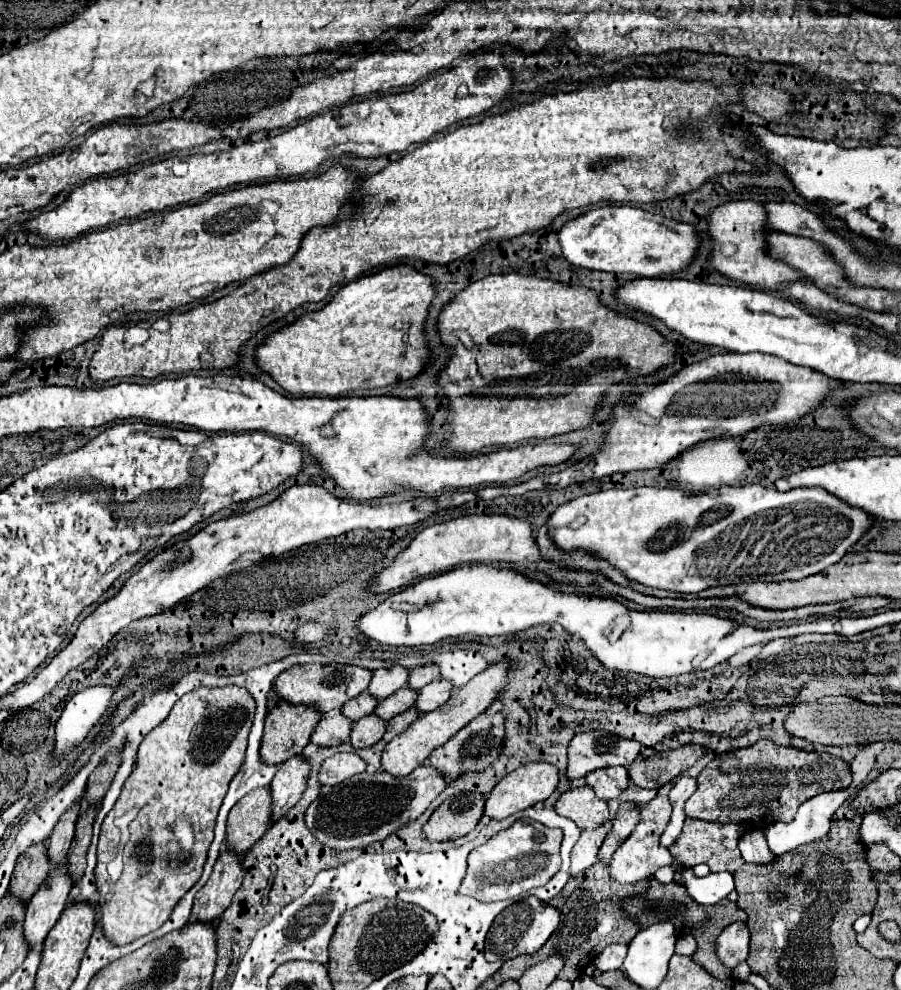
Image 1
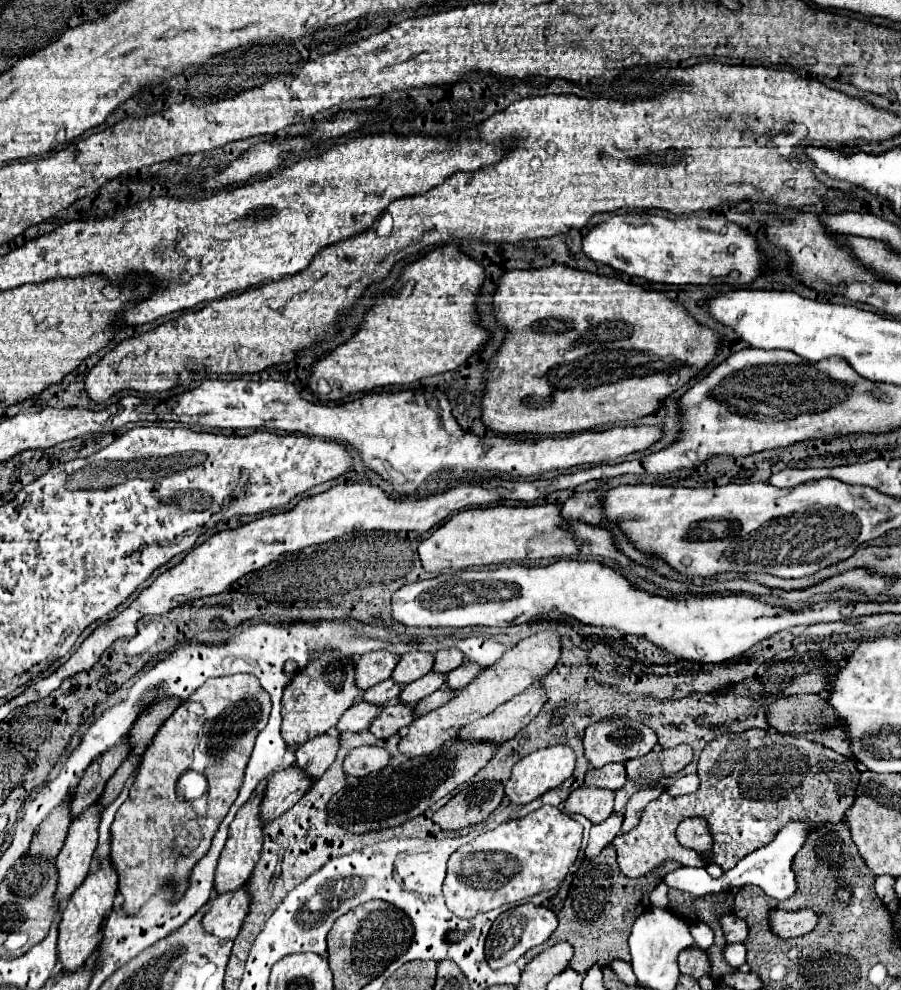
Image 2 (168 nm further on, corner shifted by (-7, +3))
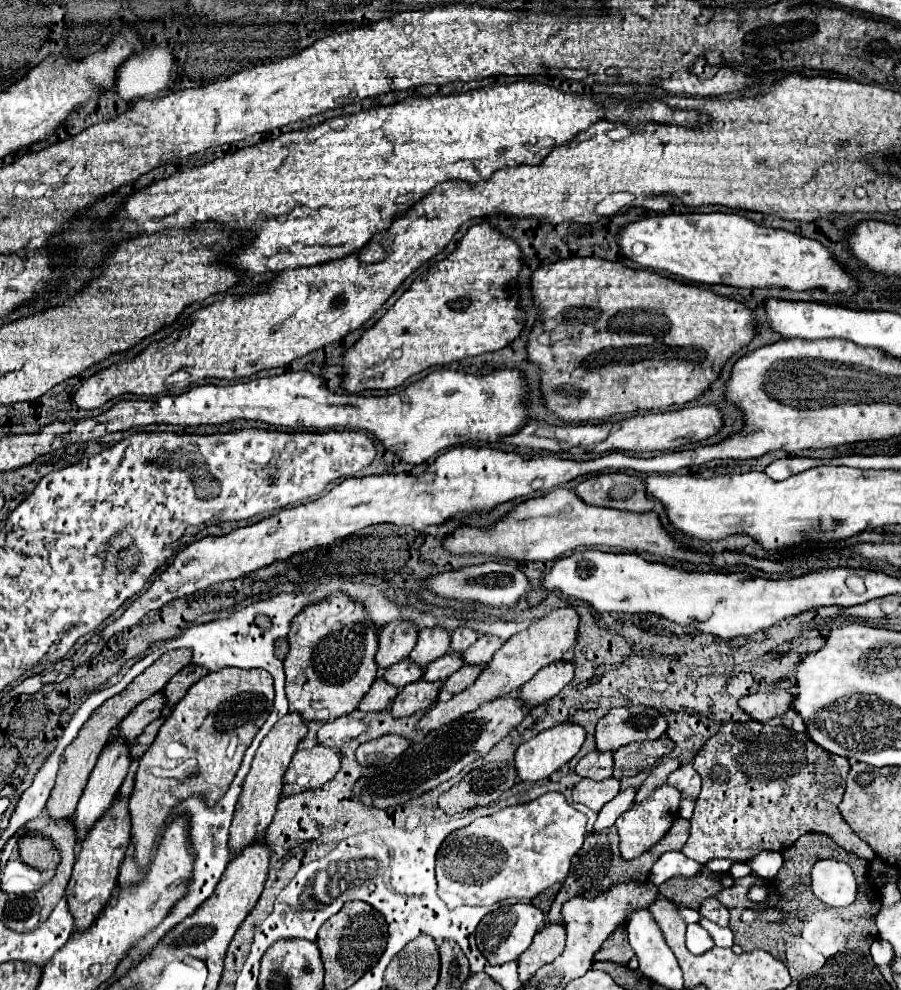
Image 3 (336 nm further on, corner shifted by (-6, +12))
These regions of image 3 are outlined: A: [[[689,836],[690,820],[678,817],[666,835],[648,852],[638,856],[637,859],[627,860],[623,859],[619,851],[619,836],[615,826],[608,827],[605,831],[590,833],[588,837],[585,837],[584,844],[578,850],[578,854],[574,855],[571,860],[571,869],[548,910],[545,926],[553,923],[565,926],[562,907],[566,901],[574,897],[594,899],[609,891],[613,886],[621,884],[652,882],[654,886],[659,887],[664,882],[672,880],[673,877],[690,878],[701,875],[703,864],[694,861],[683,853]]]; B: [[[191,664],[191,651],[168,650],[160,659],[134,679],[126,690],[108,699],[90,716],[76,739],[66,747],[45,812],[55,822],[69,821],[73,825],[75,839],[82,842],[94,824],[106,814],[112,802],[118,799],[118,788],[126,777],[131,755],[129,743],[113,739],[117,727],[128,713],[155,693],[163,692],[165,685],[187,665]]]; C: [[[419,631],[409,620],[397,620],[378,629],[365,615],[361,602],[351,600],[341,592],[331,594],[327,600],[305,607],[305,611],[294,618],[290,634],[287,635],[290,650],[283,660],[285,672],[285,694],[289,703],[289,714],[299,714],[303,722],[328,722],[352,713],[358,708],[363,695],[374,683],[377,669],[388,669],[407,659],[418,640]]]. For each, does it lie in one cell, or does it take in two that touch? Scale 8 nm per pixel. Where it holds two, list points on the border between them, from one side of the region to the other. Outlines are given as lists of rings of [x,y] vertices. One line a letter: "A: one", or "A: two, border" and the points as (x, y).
A: two, border (682, 852), (680, 850), (667, 850), (652, 865), (648, 877), (649, 881)
B: two, border (112, 739), (99, 753), (77, 800), (71, 819)
C: two, border (379, 629), (373, 657), (378, 668)

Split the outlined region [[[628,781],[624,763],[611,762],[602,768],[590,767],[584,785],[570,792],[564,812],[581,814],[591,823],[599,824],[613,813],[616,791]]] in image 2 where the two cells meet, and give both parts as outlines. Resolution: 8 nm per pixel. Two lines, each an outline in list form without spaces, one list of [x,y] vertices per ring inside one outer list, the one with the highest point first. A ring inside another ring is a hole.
[[[611,762],[602,768],[590,767],[586,772],[584,785],[617,791],[628,781],[624,763]]]
[[[581,785],[566,798],[564,812],[581,814],[591,823],[599,824],[613,813],[616,791]]]

